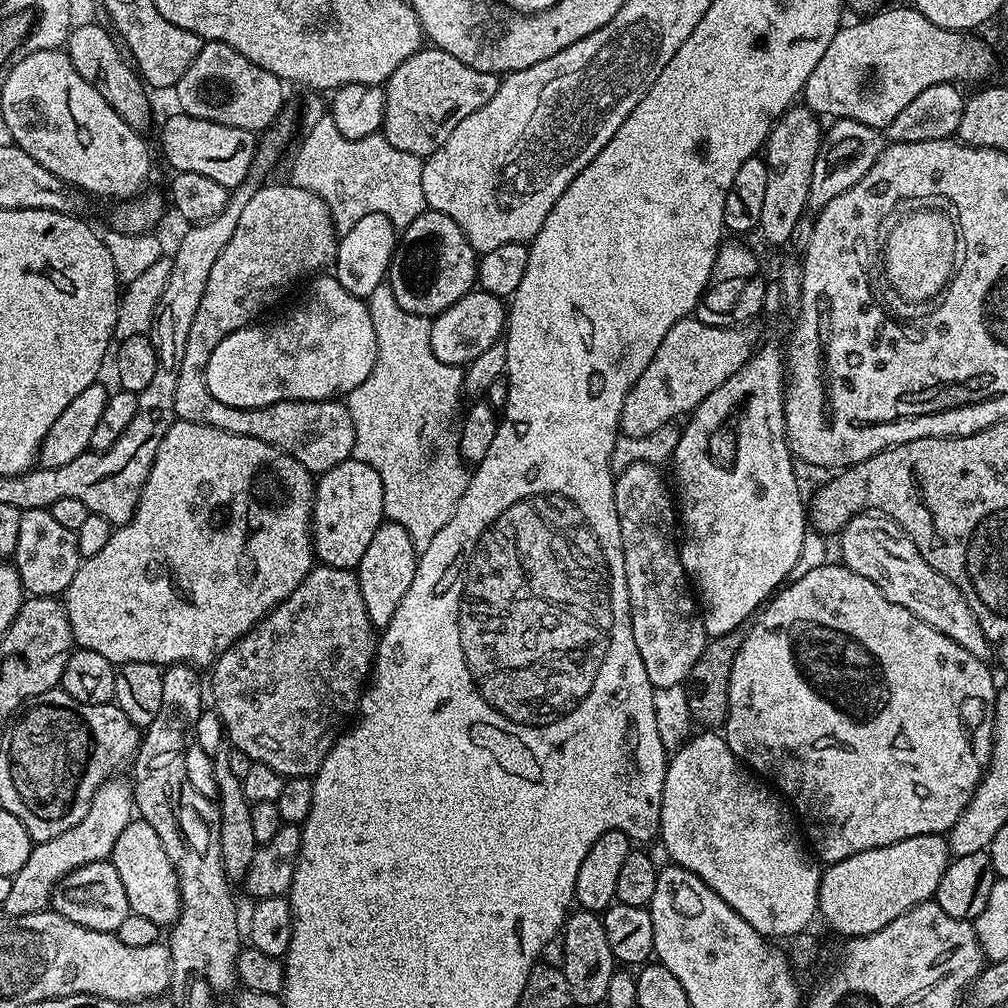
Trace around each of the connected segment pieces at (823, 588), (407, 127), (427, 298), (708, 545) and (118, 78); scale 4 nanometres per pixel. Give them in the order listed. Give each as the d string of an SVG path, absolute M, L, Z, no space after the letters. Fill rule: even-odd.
M829 562L818 566L818 570L810 570L810 574L802 578L785 583L763 605L762 611L748 628L748 636L734 658L734 670L730 674L730 706L722 735L737 760L778 789L779 795L798 817L807 847L821 865L827 866L842 862L842 858L850 858L852 854L862 854L862 850L894 846L894 842L922 834L939 836L951 832L974 798L974 790L988 771L992 757L998 684L992 681L988 666L985 661L974 658L970 650L958 646L954 638L946 638L946 634L910 614L906 606L890 602L886 594L870 582L870 578L854 574L854 570L845 568L843 563Z
M435 46L421 47L415 52L383 85L384 89L384 127L382 134L394 146L394 150L406 150L406 154L414 154L427 158L438 150L450 138L454 126L466 118L466 114L474 114L474 110L482 110L490 98L494 98L494 90L498 90L501 77L494 72L474 70L458 58L446 54Z
M425 210L421 216L414 218L410 226L399 233L396 253L392 256L392 265L388 267L386 277L387 287L398 298L398 306L410 314L418 314L435 318L440 312L445 312L458 298L473 291L477 283L477 261L478 254L470 246L466 234L446 214Z
M768 340L757 352L755 349L718 390L711 392L687 417L688 425L680 428L678 446L670 461L676 475L674 492L682 521L680 561L694 585L702 609L704 631L709 637L730 634L730 630L745 627L761 605L791 577L794 562L798 562L802 554L802 542L810 521L806 515L805 497L804 500L800 497L800 484L796 481L797 465L788 449L785 391L786 352L778 341Z
M95 22L78 25L71 29L66 43L70 62L74 62L74 70L78 70L78 74L82 74L82 78L86 78L86 82L90 82L90 86L94 86L94 90L98 90L102 98L106 98L108 105L128 125L137 130L145 130L144 128L152 124L152 104L148 101L149 89L140 79L133 65L126 59L113 33L107 27L104 29L100 24L100 22Z

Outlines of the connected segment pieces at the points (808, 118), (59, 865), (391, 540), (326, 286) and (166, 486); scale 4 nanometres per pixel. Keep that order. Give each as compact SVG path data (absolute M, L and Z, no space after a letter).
M793 106L788 111L783 112L782 115L776 120L776 125L770 130L768 135L768 142L762 149L762 159L764 165L768 168L766 170L766 198L762 201L762 218L760 219L760 227L758 229L759 235L764 235L764 240L768 244L782 244L787 245L794 231L794 226L797 225L798 220L803 218L808 208L808 195L810 194L811 179L813 177L814 162L818 158L820 142L822 137L822 125L815 112L811 112L806 106Z
M110 778L102 786L98 786L98 790L94 794L94 798L90 798L90 810L86 810L82 822L70 826L70 830L66 830L62 834L58 834L58 838L50 838L33 843L30 858L26 858L26 866L22 866L22 870L18 870L18 874L12 877L13 886L10 894L7 895L3 911L7 915L15 918L25 916L31 912L43 912L49 907L50 893L65 876L70 875L75 868L86 866L90 862L98 862L99 860L108 860L114 850L114 842L118 842L118 834L122 834L122 830L126 830L126 826L134 818L134 801L132 799L132 785L127 779L116 780Z
M385 522L378 526L378 530L374 530L374 538L370 538L370 546L366 546L366 554L362 554L358 569L362 602L366 602L366 614L373 629L387 628L390 618L394 618L398 602L406 598L406 590L410 590L410 582L414 582L417 559L416 547L412 544L410 534L406 534L402 526Z
M320 274L312 282L304 301L281 320L272 320L269 324L253 322L226 334L226 338L214 346L210 362L206 362L204 381L218 402L235 408L265 408L283 400L334 400L347 397L370 378L376 361L376 339L367 303L350 294L350 290L342 290L335 275Z
M177 420L166 430L166 438L158 446L158 454L150 466L150 474L144 483L138 506L125 524L113 531L110 542L99 554L85 556L74 574L74 582L62 594L62 603L72 631L76 648L94 650L117 666L130 662L150 662L161 666L182 664L195 665L204 670L216 663L217 658L230 646L234 646L263 616L285 600L304 581L306 574L314 567L312 548L312 497L314 495L313 473L302 466L290 454L270 446L258 438L242 434L230 434L214 426L202 426L194 422Z

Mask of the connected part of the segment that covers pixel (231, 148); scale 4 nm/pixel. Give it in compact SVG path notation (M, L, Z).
M177 111L164 124L160 132L160 144L164 147L164 156L168 159L169 169L190 174L206 174L206 178L214 178L214 182L222 182L222 186L234 189L247 178L256 157L257 137L246 130L238 130L238 126L222 126L222 122L210 122L202 118L194 118Z

